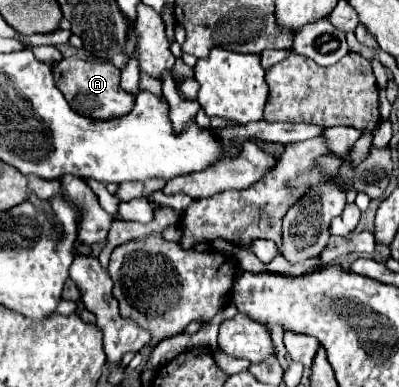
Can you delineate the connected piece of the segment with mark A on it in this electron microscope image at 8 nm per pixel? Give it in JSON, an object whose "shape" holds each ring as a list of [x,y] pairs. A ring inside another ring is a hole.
{"shape":[[[72,56],[72,58],[62,58],[58,64],[54,64],[52,74],[58,90],[64,94],[70,108],[80,116],[94,118],[94,120],[112,120],[112,118],[126,116],[134,106],[134,96],[126,96],[126,92],[122,92],[118,84],[120,70],[114,64],[108,62],[92,64]]]}

